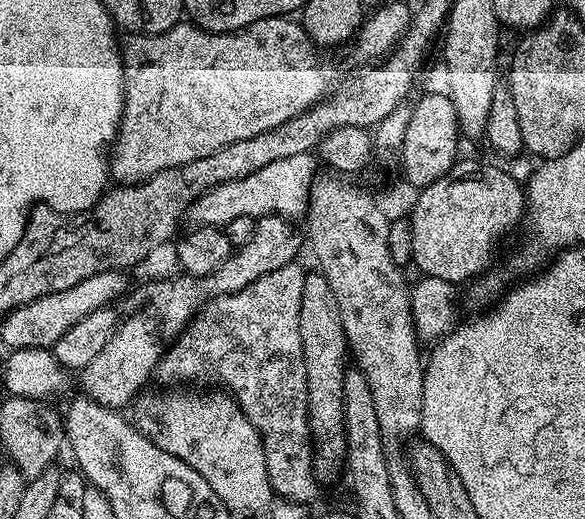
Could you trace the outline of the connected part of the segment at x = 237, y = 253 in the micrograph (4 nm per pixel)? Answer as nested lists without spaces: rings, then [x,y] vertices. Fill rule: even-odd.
[[[262,215],[257,219],[255,237],[251,237],[251,241],[247,241],[247,245],[236,248],[233,254],[227,257],[227,261],[223,261],[223,265],[219,265],[219,269],[215,269],[210,275],[195,276],[181,273],[178,274],[178,279],[157,279],[154,283],[147,284],[141,291],[142,307],[134,315],[129,315],[126,319],[124,316],[118,322],[117,332],[113,334],[111,341],[107,341],[107,345],[103,345],[103,350],[91,360],[91,365],[87,365],[79,372],[81,387],[85,390],[82,392],[104,407],[128,408],[138,398],[139,392],[137,390],[148,379],[151,379],[157,368],[157,363],[161,360],[163,354],[161,334],[166,331],[169,337],[180,336],[181,332],[185,330],[186,324],[209,300],[216,299],[219,295],[235,293],[239,289],[259,281],[259,277],[267,277],[267,273],[275,273],[275,269],[283,269],[288,263],[294,262],[298,258],[297,254],[301,251],[301,243],[303,247],[303,235],[300,230],[297,232],[293,227],[296,226],[281,215]]]

